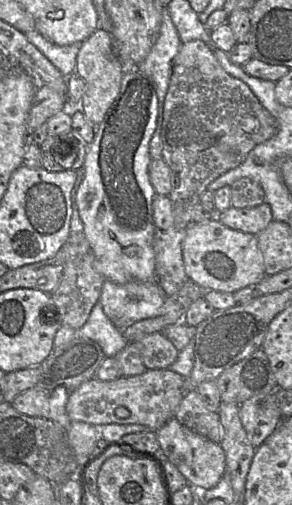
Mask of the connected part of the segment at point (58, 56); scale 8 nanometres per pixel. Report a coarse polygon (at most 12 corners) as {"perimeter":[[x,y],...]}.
{"perimeter":[[36,30],[24,34],[63,76],[75,72],[81,43],[59,46]]}

